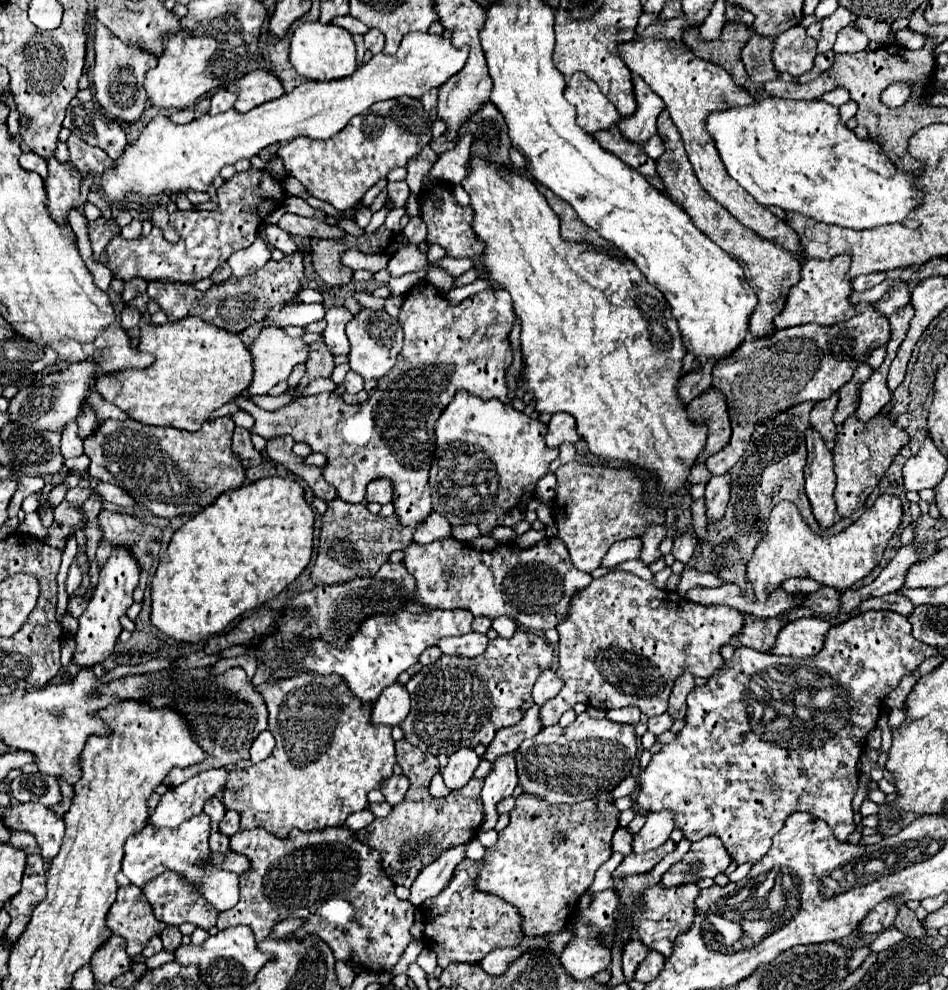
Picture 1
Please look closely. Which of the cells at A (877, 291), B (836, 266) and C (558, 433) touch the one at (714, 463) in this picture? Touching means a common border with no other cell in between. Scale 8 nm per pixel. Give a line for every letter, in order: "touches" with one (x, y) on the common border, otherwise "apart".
A: touches (867, 302)
B: touches (820, 323)
C: apart

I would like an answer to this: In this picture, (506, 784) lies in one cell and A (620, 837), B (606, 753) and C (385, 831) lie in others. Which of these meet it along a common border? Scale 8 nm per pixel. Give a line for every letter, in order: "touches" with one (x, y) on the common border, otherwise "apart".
A: apart
B: touches (515, 766)
C: touches (482, 801)

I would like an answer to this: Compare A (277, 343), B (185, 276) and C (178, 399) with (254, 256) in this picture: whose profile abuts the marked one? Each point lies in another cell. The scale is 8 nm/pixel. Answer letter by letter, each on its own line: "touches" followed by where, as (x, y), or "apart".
A: apart
B: touches (241, 249)
C: apart

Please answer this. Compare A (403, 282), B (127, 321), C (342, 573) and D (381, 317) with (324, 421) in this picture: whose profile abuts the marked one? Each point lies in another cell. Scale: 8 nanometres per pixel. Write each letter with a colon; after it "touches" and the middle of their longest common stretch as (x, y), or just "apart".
A: touches (414, 284)
B: apart
C: touches (401, 523)
D: touches (398, 352)

